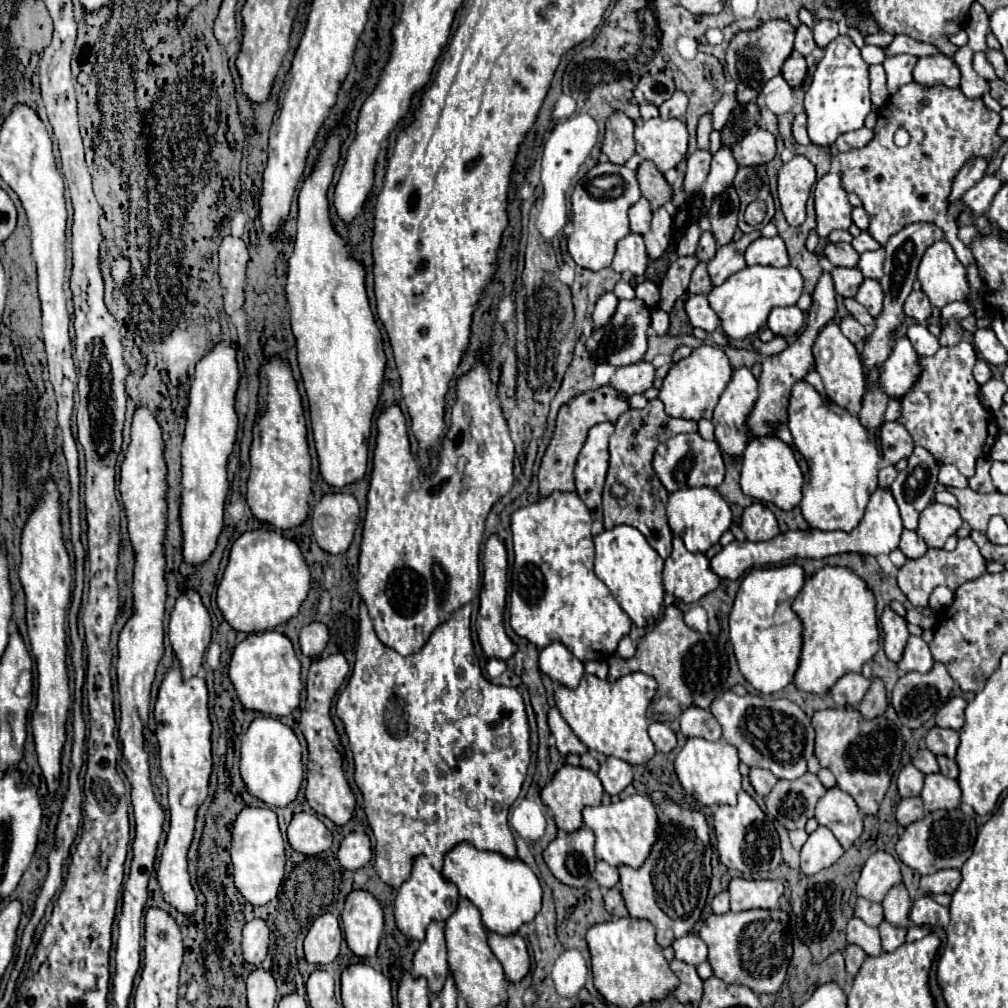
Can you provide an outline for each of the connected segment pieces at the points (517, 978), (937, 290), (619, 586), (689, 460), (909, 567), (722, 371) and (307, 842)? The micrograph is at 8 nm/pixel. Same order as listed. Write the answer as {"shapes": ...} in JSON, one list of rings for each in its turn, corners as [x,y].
{"shapes":[[[[487,932],[487,936],[489,936],[489,946],[491,946],[495,958],[503,966],[505,978],[509,982],[521,982],[531,968],[525,940],[519,934],[499,936],[495,932]]],[[[937,240],[925,250],[917,280],[921,282],[931,306],[937,308],[943,308],[953,300],[965,300],[969,294],[965,268],[947,240]]],[[[615,526],[597,534],[595,538],[595,574],[607,584],[619,606],[627,612],[631,622],[639,628],[651,628],[659,618],[663,604],[663,558],[649,546],[645,536],[633,526]]],[[[693,432],[693,434],[677,434],[661,442],[653,456],[653,470],[657,472],[667,492],[675,492],[681,488],[699,488],[699,486],[717,488],[725,476],[725,462],[715,440],[703,440],[699,432]]],[[[959,538],[957,548],[953,552],[947,550],[937,550],[937,548],[929,548],[921,558],[909,558],[897,574],[897,582],[901,592],[909,598],[909,602],[915,608],[925,608],[927,600],[933,592],[933,588],[945,584],[951,590],[957,590],[965,580],[975,580],[977,576],[981,576],[985,572],[985,558],[981,556],[977,544],[969,538]]],[[[697,346],[687,358],[673,364],[663,378],[663,386],[659,388],[659,400],[665,404],[665,412],[673,418],[687,418],[687,420],[711,420],[713,410],[719,402],[719,396],[723,394],[725,386],[729,384],[733,374],[733,368],[729,364],[729,358],[719,346]]],[[[305,812],[293,816],[291,824],[287,826],[287,838],[289,844],[305,856],[317,856],[331,848],[329,828],[317,816]]]]}

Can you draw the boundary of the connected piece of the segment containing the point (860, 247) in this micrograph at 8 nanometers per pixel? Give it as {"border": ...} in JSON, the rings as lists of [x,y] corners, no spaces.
{"border":[[[861,232],[857,238],[853,238],[851,246],[853,246],[859,254],[861,254],[861,252],[867,252],[867,250],[877,250],[877,248],[881,248],[881,246],[871,238],[869,232]]]}

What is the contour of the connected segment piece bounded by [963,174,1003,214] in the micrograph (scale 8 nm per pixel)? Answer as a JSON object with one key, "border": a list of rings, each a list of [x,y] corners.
{"border":[[[985,174],[973,188],[969,188],[963,196],[965,204],[971,208],[973,214],[983,214],[989,210],[989,204],[993,200],[993,196],[997,194],[997,190],[1001,188],[1001,180],[995,174]]]}

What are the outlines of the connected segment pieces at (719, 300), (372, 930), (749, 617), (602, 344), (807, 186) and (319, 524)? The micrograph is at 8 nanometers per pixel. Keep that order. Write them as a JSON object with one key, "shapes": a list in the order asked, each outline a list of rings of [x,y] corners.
{"shapes":[[[[747,266],[741,272],[727,278],[721,286],[715,286],[707,294],[707,300],[709,306],[715,308],[715,314],[719,316],[719,326],[723,334],[731,340],[737,340],[737,338],[747,338],[751,334],[757,334],[759,328],[767,322],[771,308],[797,304],[801,292],[803,292],[803,280],[797,268],[793,266],[785,266],[785,268]]],[[[351,892],[345,900],[341,922],[351,952],[359,958],[373,958],[383,936],[383,910],[379,902],[369,892]]],[[[797,564],[751,570],[739,586],[729,614],[729,638],[743,678],[761,694],[783,690],[799,666],[803,626],[791,610],[791,602],[805,584],[803,568]]],[[[641,298],[633,300],[619,300],[617,310],[609,324],[595,328],[593,334],[587,338],[585,348],[589,356],[599,362],[609,362],[611,366],[629,366],[635,362],[641,362],[647,352],[647,330],[651,328],[651,310],[647,310],[647,304]]],[[[795,156],[779,170],[779,202],[791,226],[805,222],[805,204],[815,184],[815,166],[805,156]]],[[[343,492],[325,494],[313,508],[311,526],[317,544],[329,554],[347,552],[359,524],[359,504]]]]}

